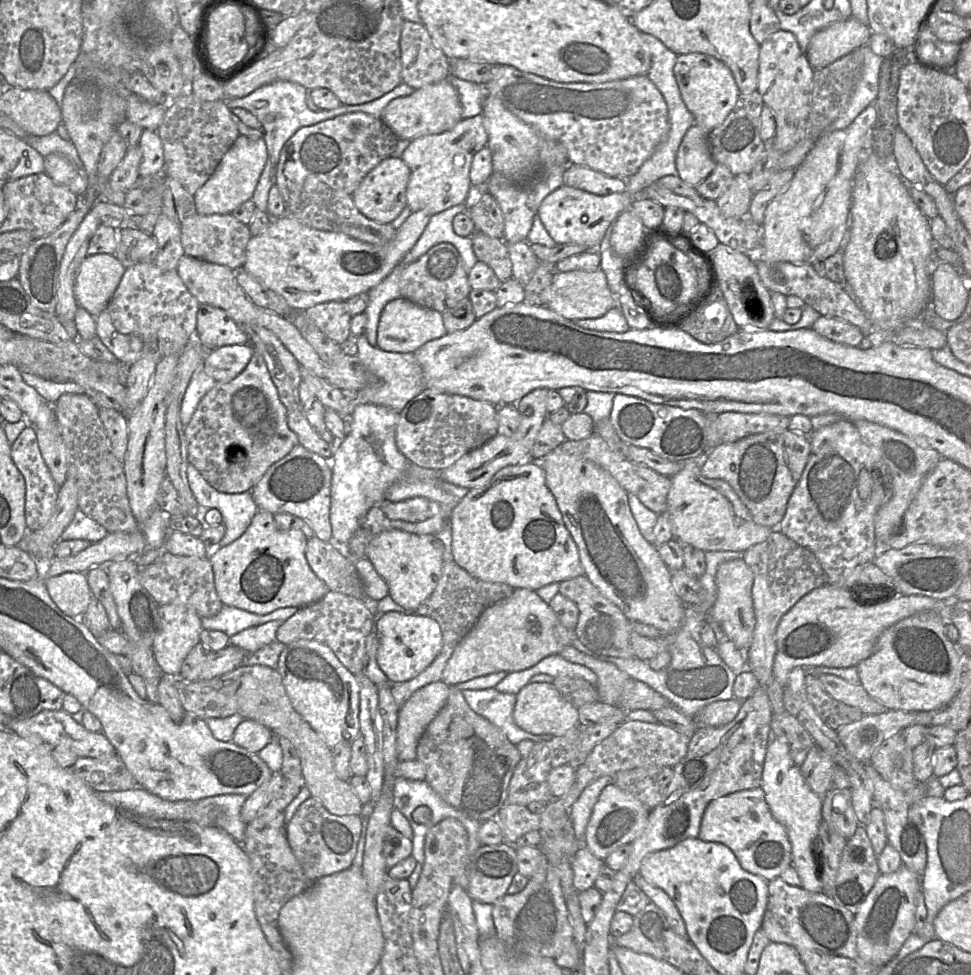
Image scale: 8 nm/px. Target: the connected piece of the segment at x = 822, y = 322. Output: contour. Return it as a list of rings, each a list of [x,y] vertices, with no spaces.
[[[821,315],[811,328],[829,340],[851,347],[857,347],[864,339],[864,335],[857,326],[836,317]]]

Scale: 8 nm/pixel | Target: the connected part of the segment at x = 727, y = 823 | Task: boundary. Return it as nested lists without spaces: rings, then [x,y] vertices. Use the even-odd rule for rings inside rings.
[[[760,787],[712,800],[704,812],[698,838],[726,845],[745,871],[766,881],[779,877],[792,863],[792,849],[786,829],[772,816]]]

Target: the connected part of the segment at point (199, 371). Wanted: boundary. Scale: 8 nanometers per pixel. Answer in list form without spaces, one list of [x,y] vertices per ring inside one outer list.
[[[202,359],[191,376],[181,402],[179,416],[184,427],[191,420],[200,400],[216,383],[214,378],[206,374],[204,370],[204,359]]]

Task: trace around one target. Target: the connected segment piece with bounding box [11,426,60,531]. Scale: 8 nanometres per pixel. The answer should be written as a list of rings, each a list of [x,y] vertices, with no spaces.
[[[34,426],[26,427],[11,445],[11,457],[26,483],[25,519],[28,531],[41,529],[50,519],[56,505],[60,486],[54,481],[46,466],[39,446]]]

